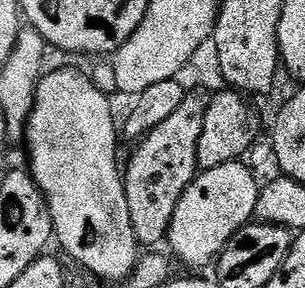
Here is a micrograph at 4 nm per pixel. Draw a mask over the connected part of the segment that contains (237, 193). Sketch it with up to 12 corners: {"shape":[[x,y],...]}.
{"shape":[[242,160],[204,169],[167,232],[187,271],[212,268],[255,217]]}

